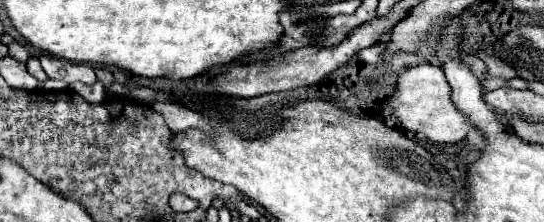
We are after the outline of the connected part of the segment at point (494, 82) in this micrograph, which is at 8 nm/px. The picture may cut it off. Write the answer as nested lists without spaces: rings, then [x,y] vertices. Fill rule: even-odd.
[[[486,73],[482,79],[480,79],[480,85],[482,85],[482,91],[488,93],[492,89],[498,89],[498,87],[510,87],[510,81],[506,77],[494,77],[490,73]]]

